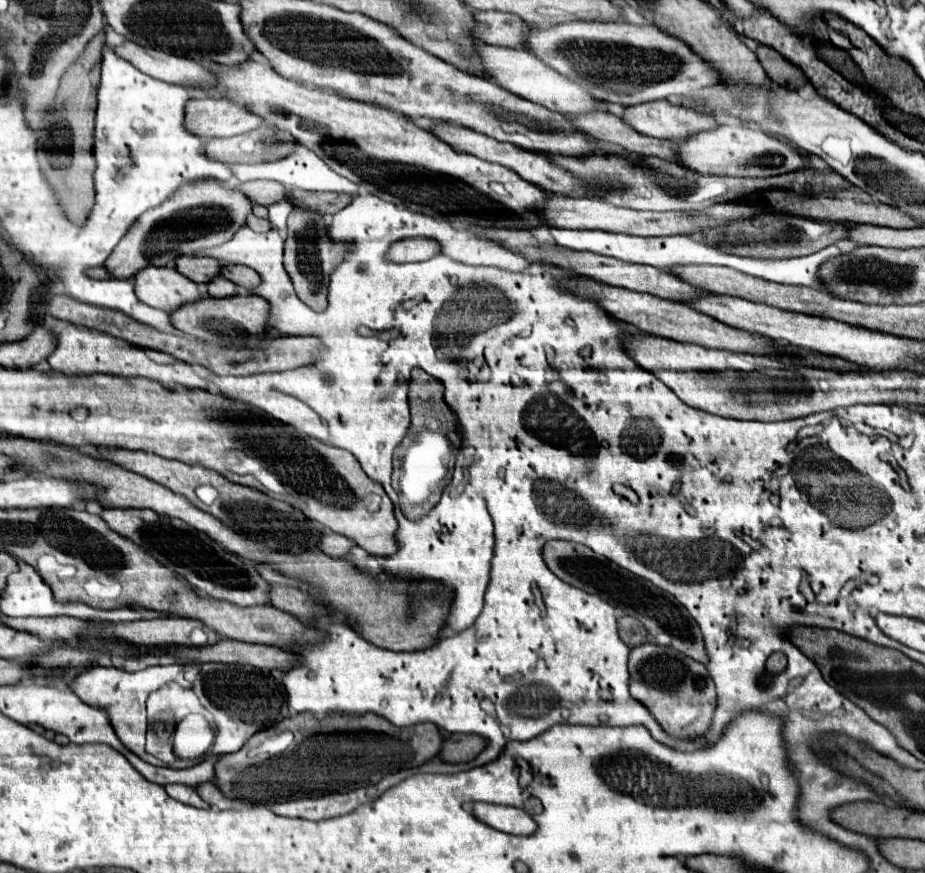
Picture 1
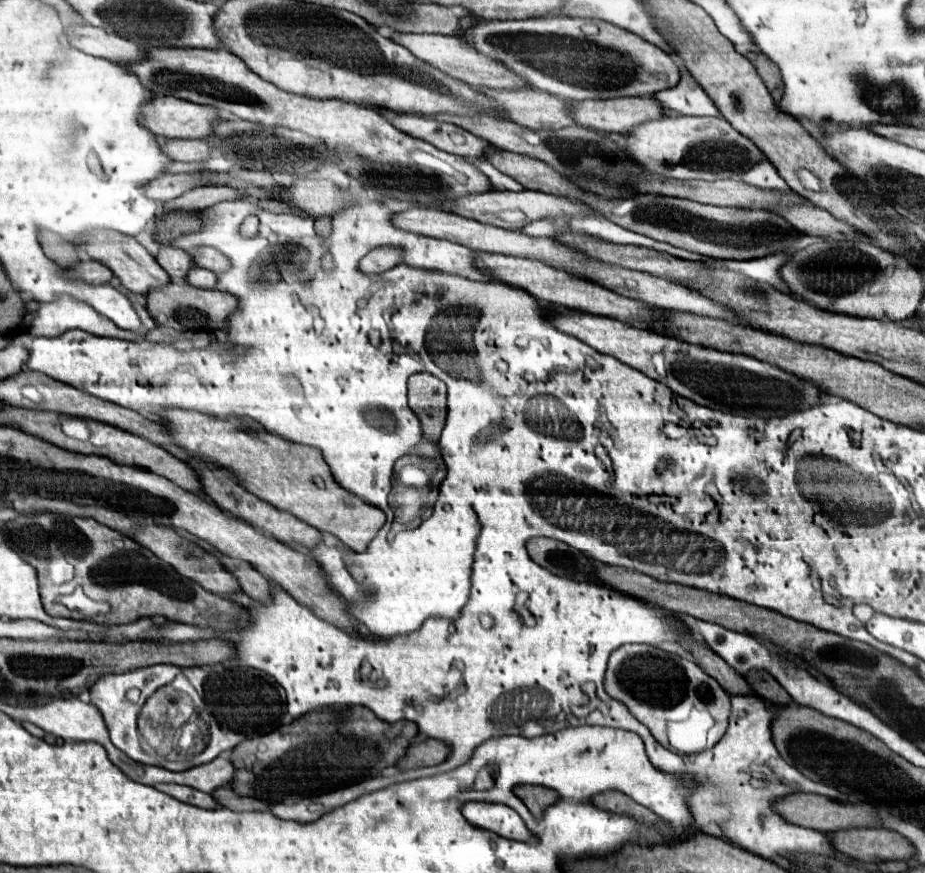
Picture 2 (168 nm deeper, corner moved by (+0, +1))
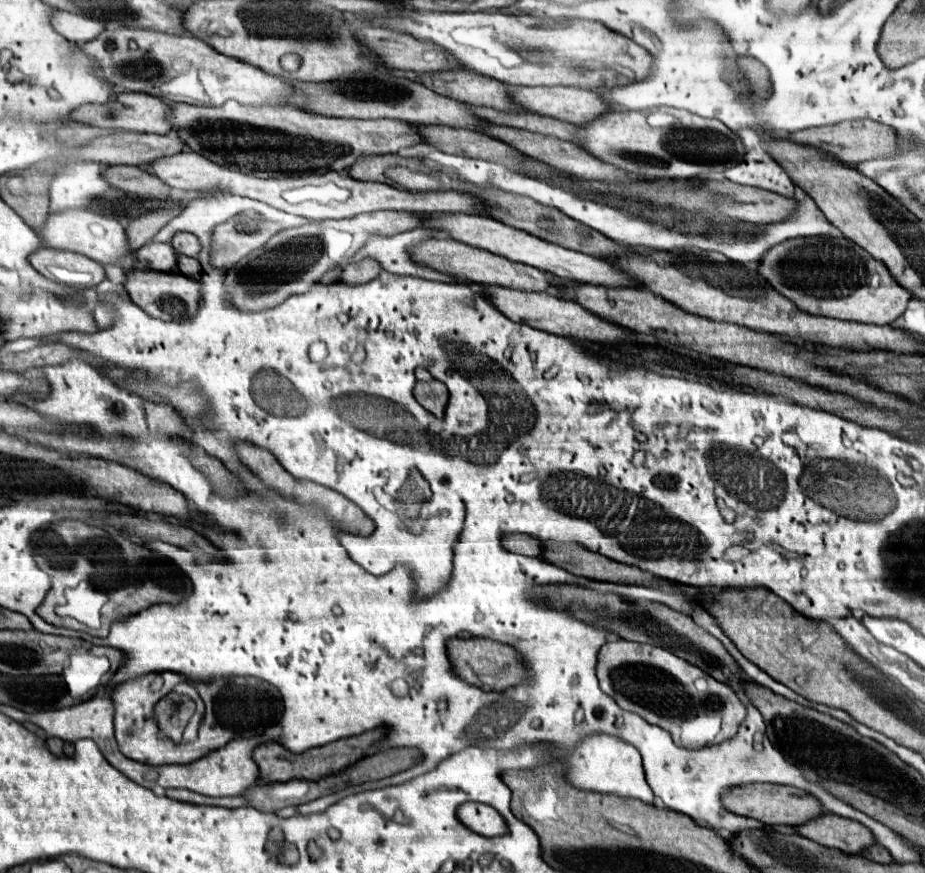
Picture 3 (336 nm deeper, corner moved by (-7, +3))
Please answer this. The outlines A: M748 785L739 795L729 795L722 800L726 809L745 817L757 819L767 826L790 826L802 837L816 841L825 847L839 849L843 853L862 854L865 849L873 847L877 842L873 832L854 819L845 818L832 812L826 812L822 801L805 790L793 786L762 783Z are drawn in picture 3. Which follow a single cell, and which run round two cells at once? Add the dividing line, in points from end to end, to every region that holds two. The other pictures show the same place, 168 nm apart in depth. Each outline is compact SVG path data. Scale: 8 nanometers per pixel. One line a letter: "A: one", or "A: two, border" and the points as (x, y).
A: two, border (825, 812), (799, 824), (796, 828)

